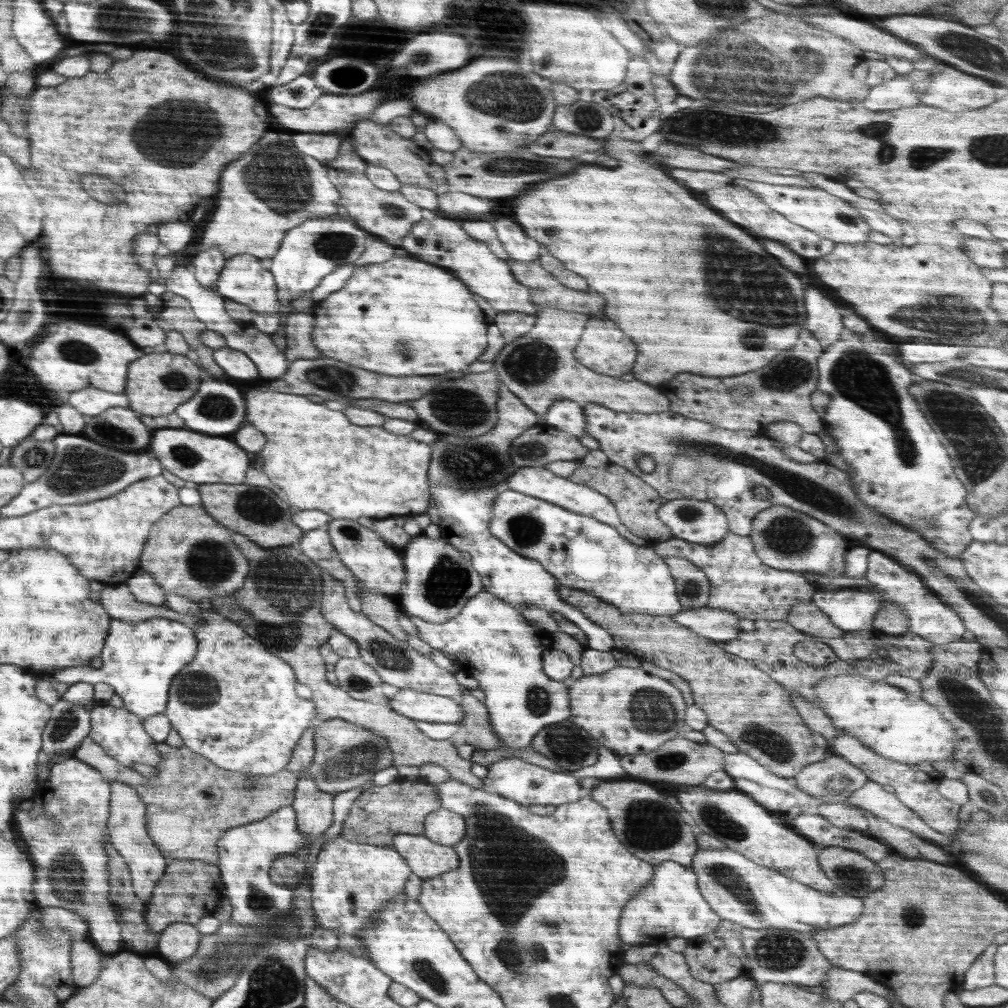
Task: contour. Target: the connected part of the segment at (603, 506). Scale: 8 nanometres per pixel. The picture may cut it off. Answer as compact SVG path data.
M528 467L516 470L510 478L505 480L503 488L512 489L528 496L534 496L584 516L591 516L592 519L602 521L604 524L614 527L620 533L620 536L629 540L632 544L637 544L638 546L648 545L646 540L630 532L630 529L619 517L614 503L607 496L595 491L593 488L588 488L586 485L575 483L568 478L560 478L560 476L552 474L552 472L548 472L544 467Z

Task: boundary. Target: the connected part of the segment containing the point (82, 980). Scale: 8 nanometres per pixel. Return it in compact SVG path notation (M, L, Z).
M89 938L74 941L70 952L72 980L78 986L90 986L104 970L101 960L105 954Z

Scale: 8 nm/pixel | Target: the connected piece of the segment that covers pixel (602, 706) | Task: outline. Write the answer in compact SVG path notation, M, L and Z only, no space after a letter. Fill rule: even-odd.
M617 666L608 672L583 676L569 687L572 722L584 727L601 746L612 750L616 755L647 753L660 748L666 740L681 735L680 728L685 725L685 700L679 688L669 680L655 674L648 674L640 667Z

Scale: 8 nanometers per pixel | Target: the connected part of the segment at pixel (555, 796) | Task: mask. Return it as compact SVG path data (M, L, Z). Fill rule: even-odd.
M514 756L502 758L502 760L492 763L487 767L487 775L482 780L483 786L487 790L526 806L530 804L553 804L558 807L559 804L576 802L581 799L579 779L572 772L548 770Z

